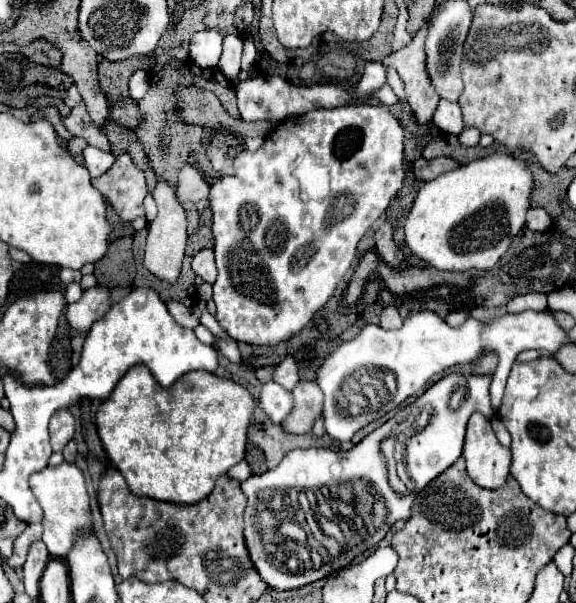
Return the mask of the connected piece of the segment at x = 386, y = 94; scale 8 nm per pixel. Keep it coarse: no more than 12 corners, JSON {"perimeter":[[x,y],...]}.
{"perimeter":[[384,83],[378,91],[372,93],[384,105],[396,105],[398,97]]}

